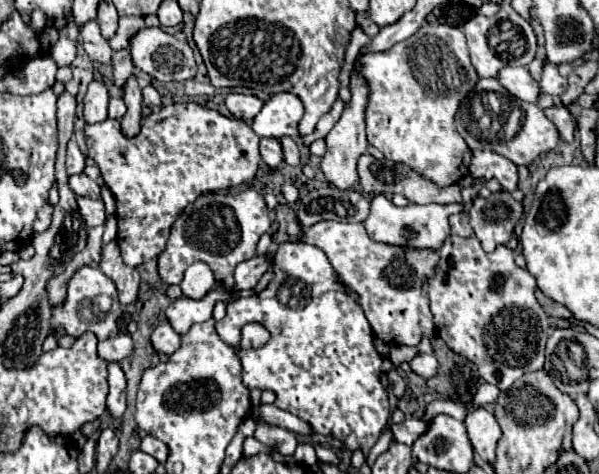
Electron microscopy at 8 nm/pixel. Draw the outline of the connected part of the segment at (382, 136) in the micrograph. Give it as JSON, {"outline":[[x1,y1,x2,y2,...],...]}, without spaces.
{"outline":[[425,23,413,37,395,43,389,51,362,55,361,61,361,75,371,83,369,111,365,111,369,145,441,189,467,177,471,149,457,133,453,117,461,99,477,83,477,73,469,63,461,29]]}

